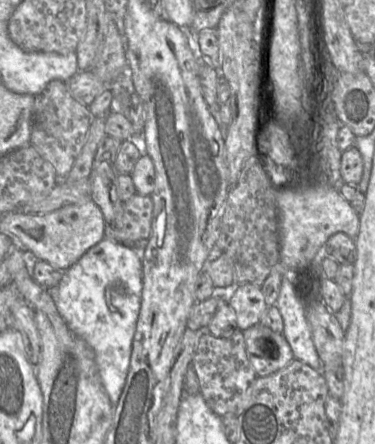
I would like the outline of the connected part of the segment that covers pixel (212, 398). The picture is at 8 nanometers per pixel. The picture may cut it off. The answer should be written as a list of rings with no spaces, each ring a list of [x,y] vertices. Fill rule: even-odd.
[[[236,330],[228,337],[215,337],[207,331],[201,332],[190,366],[197,375],[200,393],[210,409],[220,417],[227,413],[239,417],[245,406],[247,390],[257,377],[247,356],[243,331]]]

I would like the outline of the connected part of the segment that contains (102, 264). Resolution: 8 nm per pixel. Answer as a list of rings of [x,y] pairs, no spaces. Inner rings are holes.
[[[105,236],[65,270],[54,289],[49,289],[70,331],[93,350],[103,386],[113,406],[118,404],[129,371],[142,288],[142,261],[136,251]]]

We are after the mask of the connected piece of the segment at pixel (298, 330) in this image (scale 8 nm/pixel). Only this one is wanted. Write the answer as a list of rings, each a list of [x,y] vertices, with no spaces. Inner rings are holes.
[[[289,273],[284,274],[275,305],[283,319],[282,335],[290,345],[294,359],[302,361],[315,370],[321,370],[322,363],[312,340],[306,311],[300,303],[296,283]]]

